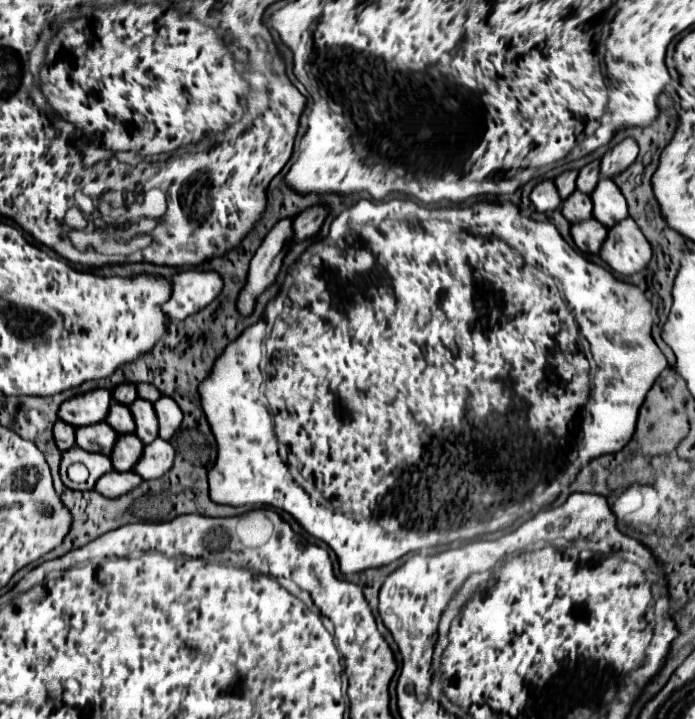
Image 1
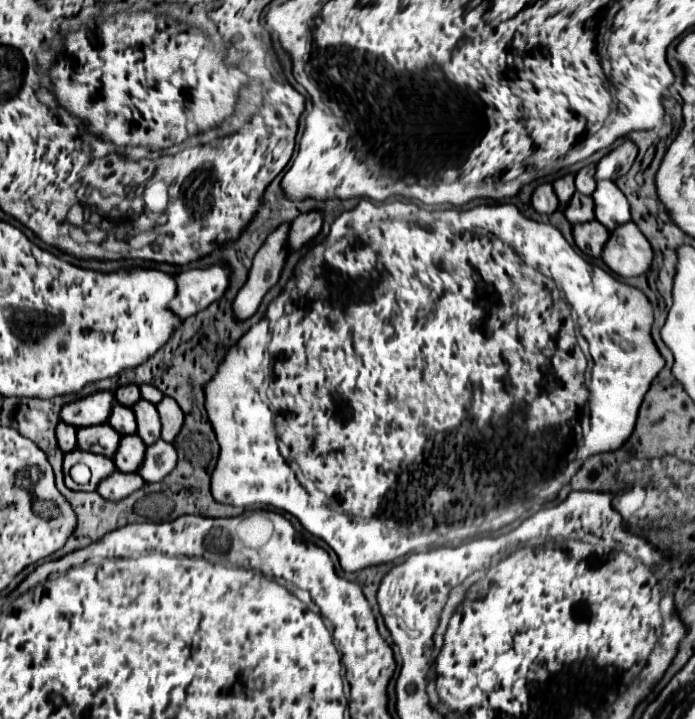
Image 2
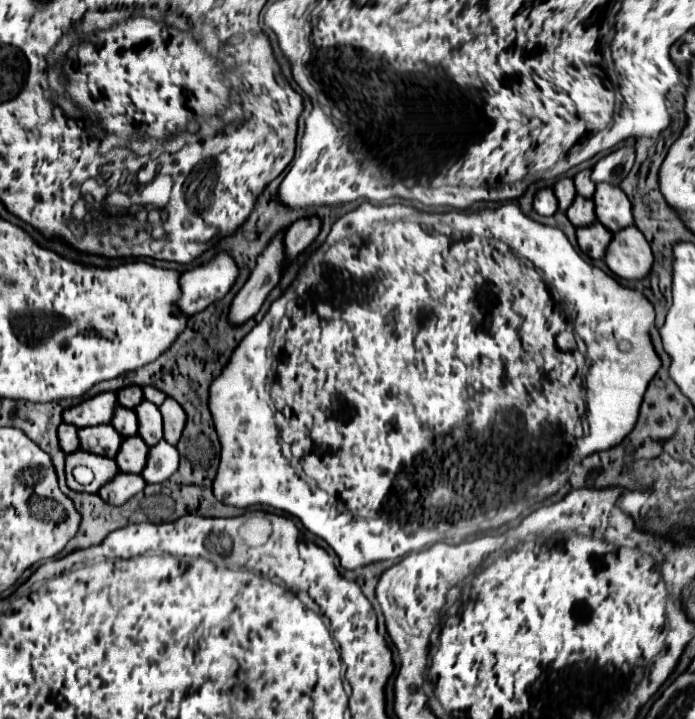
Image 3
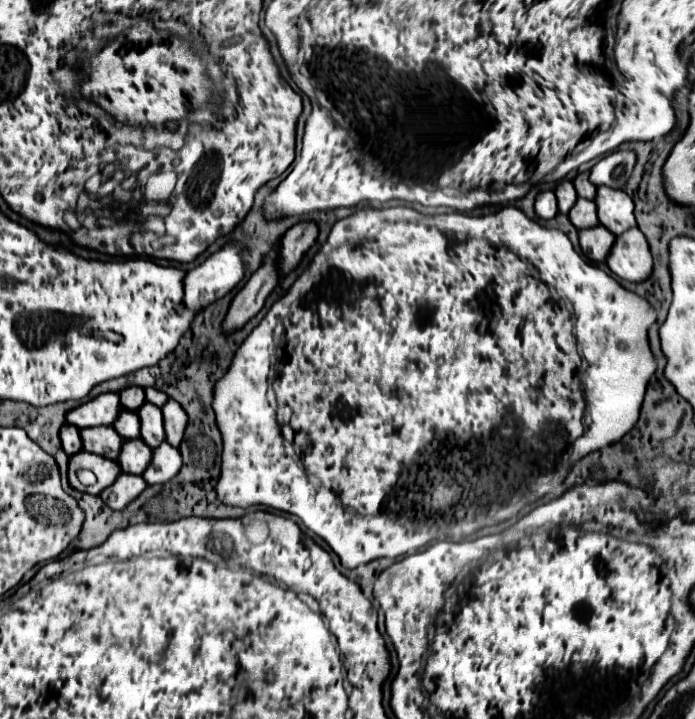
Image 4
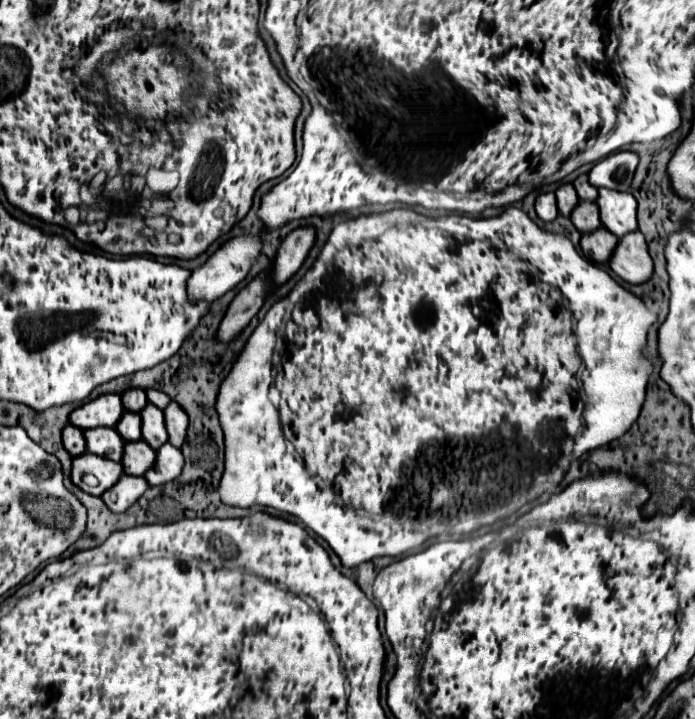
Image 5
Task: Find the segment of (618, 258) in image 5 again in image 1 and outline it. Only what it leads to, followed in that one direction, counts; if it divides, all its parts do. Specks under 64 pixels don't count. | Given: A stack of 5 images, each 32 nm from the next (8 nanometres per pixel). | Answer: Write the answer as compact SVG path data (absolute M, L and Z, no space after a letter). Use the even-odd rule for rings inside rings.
M628 218L624 224L616 224L616 228L608 230L608 240L600 250L600 258L614 270L624 276L632 276L642 272L650 258L652 248L638 224Z

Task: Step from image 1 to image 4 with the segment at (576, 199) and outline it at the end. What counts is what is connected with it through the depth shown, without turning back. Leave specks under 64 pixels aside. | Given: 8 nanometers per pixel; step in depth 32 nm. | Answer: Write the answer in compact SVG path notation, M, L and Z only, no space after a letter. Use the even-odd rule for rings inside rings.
M580 200L578 204L572 208L572 212L568 214L570 222L578 228L578 230L588 230L588 228L596 228L598 222L598 212L596 212L596 204L592 200Z

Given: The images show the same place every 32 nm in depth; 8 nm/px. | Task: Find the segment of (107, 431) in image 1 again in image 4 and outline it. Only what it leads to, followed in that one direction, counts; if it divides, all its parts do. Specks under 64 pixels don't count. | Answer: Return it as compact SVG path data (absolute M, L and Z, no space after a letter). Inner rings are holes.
M86 428L80 430L80 436L84 440L84 450L110 460L118 460L124 440L114 428Z

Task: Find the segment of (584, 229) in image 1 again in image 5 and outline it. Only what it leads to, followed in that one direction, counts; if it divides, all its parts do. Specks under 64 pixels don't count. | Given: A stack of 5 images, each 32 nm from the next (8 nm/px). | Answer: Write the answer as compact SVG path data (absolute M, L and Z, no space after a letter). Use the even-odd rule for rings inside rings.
M600 228L600 232L592 232L592 236L582 234L582 240L580 240L584 256L596 264L606 264L612 252L616 250L616 244L618 244L618 238L612 236L612 232L608 232L606 228Z

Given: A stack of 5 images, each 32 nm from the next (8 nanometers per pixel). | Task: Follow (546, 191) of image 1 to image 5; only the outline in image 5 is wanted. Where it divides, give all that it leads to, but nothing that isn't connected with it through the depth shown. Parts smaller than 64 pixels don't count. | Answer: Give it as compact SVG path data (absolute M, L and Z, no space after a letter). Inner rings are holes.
M552 192L540 194L536 200L536 214L544 222L554 222L558 218L558 208L556 208L556 196Z

